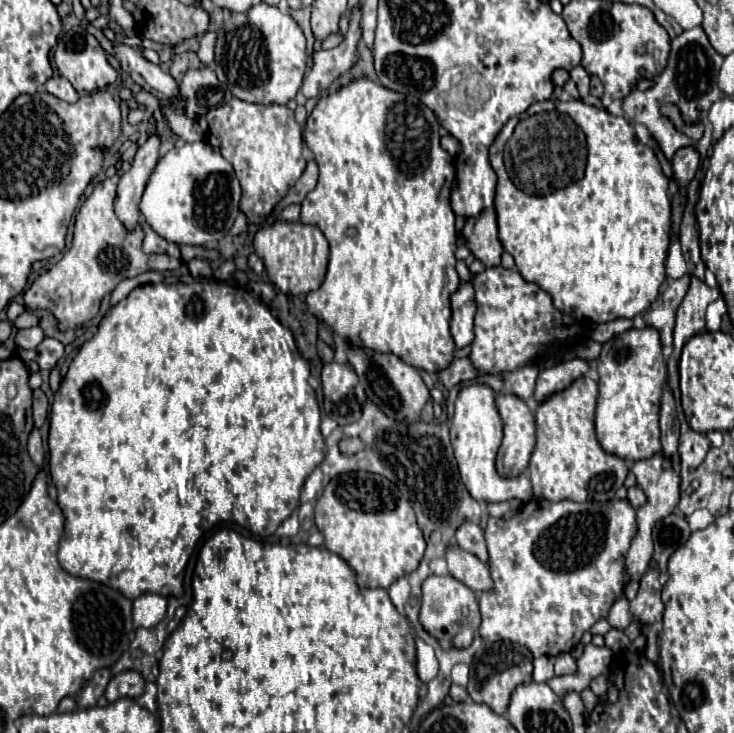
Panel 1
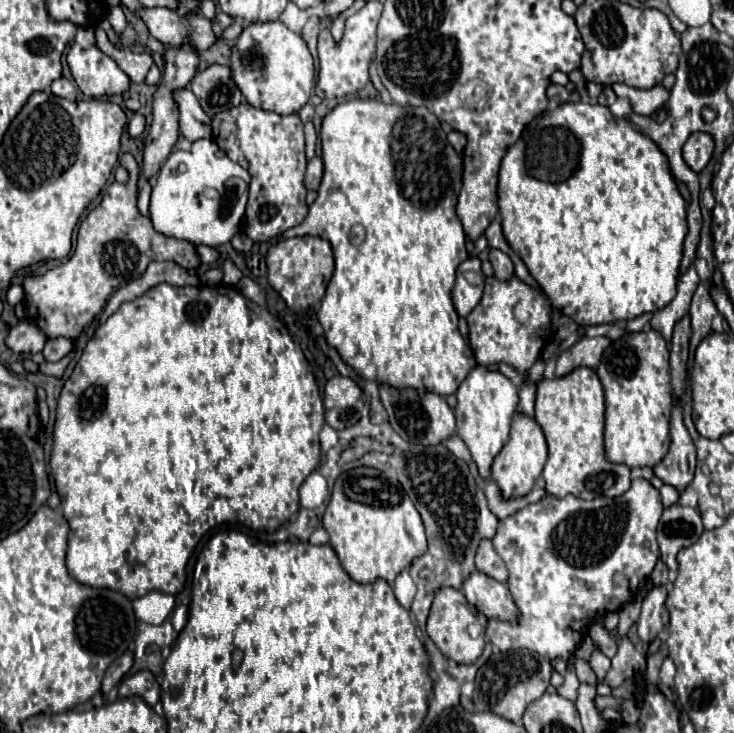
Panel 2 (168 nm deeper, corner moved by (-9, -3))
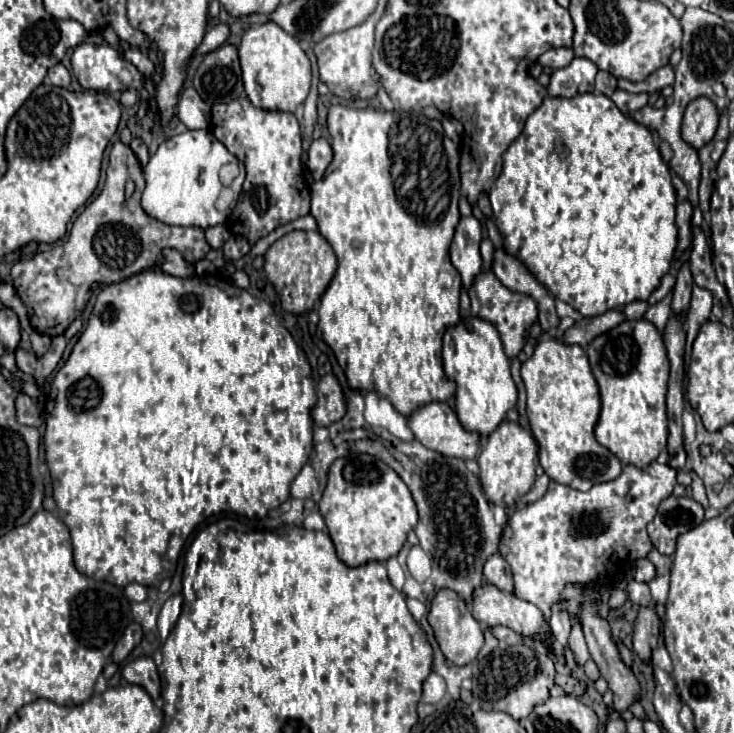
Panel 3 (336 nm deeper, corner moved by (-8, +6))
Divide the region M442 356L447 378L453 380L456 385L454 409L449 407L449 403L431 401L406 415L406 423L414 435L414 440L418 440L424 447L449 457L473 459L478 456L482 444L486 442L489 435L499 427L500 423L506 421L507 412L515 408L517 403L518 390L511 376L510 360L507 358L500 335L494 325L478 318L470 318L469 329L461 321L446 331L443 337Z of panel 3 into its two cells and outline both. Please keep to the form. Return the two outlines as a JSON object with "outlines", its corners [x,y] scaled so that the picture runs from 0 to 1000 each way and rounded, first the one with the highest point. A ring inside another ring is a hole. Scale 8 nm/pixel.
{"outlines":[[[[640,434],[639,449],[628,438],[608,452],[602,486],[609,516],[621,525],[619,563],[634,588],[651,593],[661,604],[680,578],[689,574],[691,562],[702,557],[706,544],[695,491],[685,476],[681,457],[673,443],[658,435]]],[[[587,547],[574,553],[557,566],[552,568],[553,577],[560,585],[564,600],[569,600],[578,610],[589,615],[597,615],[612,623],[624,623],[632,628],[649,625],[657,611],[658,603],[649,592],[640,592],[629,583],[619,558],[612,550],[602,547]]]]}

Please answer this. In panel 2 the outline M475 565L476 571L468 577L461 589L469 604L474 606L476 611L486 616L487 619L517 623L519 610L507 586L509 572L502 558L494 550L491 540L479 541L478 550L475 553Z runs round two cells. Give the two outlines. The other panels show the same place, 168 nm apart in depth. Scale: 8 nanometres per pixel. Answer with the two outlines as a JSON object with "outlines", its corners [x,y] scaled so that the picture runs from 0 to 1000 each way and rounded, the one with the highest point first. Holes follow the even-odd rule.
{"outlines":[[[[659,735],[653,738],[650,754],[647,754],[649,776],[678,794],[691,795],[693,780],[678,759],[669,737]]],[[[649,776],[632,794],[628,808],[639,824],[663,844],[704,850],[707,832],[691,795],[678,794]]]]}

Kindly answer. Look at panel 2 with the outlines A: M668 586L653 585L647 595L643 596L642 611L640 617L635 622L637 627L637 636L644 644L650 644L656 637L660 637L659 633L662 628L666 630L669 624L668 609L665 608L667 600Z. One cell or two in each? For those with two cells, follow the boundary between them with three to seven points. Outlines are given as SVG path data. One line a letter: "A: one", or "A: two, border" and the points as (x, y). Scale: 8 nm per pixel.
A: one

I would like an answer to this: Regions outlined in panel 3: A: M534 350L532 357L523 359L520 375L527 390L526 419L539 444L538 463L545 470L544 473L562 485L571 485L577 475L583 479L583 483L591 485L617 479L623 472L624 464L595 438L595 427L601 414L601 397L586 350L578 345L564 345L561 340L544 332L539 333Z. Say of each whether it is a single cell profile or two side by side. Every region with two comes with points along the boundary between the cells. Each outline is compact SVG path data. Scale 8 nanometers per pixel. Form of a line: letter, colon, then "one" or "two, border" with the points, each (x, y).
A: one

